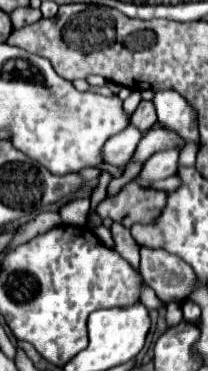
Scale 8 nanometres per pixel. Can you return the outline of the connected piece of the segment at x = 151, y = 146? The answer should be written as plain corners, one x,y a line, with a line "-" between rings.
158,128
158,130
148,130
144,134
144,138
138,144
136,154
132,156
132,160
140,160
146,162
154,152
164,150
164,148
172,148
172,146
184,146
184,140
180,140
180,136
176,136
174,132
168,132
166,128

